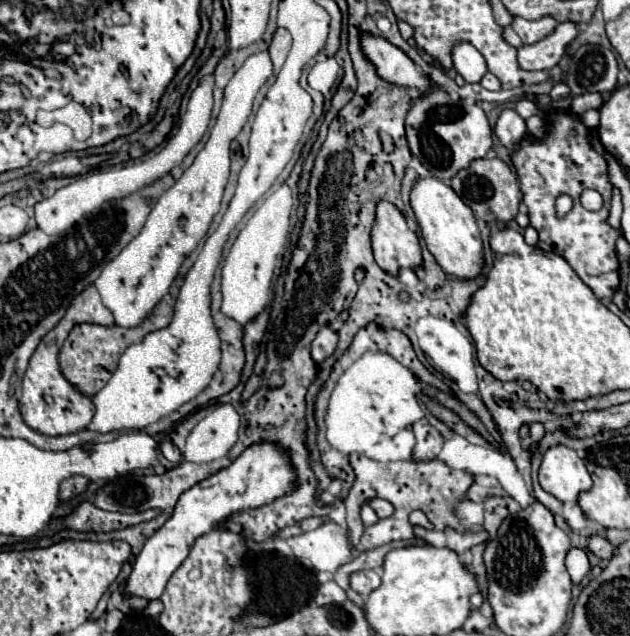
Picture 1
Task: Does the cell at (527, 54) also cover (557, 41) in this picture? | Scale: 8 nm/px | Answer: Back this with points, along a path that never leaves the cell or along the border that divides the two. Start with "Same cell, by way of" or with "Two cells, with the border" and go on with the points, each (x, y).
Same cell, by way of (542, 45)

